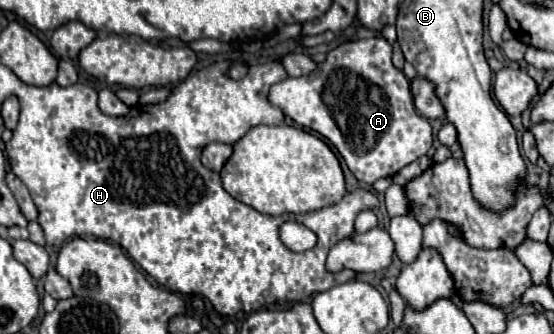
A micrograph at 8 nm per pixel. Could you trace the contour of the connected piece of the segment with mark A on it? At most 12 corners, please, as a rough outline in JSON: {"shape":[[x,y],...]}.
{"shape":[[383,37],[341,43],[269,103],[367,185],[431,147]]}

